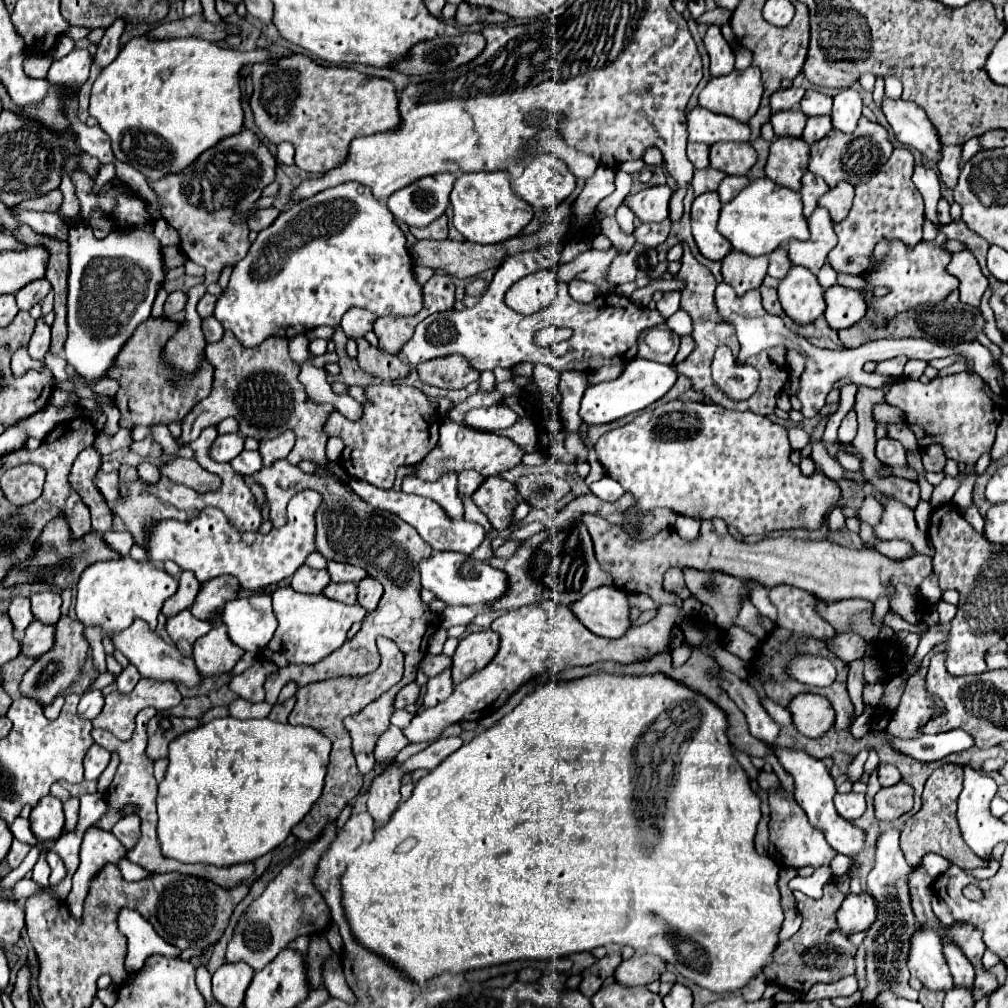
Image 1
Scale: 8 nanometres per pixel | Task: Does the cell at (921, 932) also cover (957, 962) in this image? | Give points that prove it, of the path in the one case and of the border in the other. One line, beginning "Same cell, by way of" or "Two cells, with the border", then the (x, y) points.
Two cells, with the border (940, 937), (941, 946), (943, 947), (944, 959), (947, 960), (947, 964), (950, 968), (950, 973), (952, 974), (955, 986)

